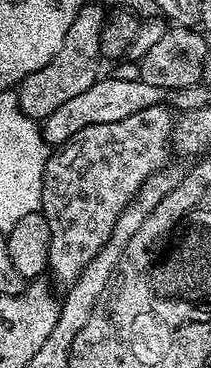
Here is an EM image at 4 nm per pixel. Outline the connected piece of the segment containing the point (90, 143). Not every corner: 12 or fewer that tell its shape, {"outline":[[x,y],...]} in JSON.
{"outline":[[175,115],[87,125],[45,162],[48,274],[70,285],[171,152]]}

